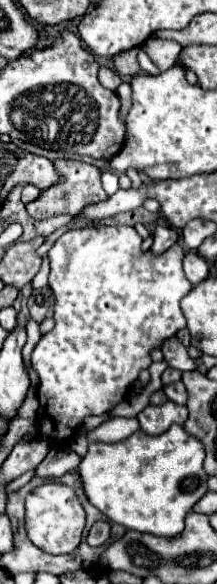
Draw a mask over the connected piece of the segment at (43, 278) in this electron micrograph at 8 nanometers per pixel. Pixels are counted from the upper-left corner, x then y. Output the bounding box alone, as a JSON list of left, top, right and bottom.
[31,255,49,290]

